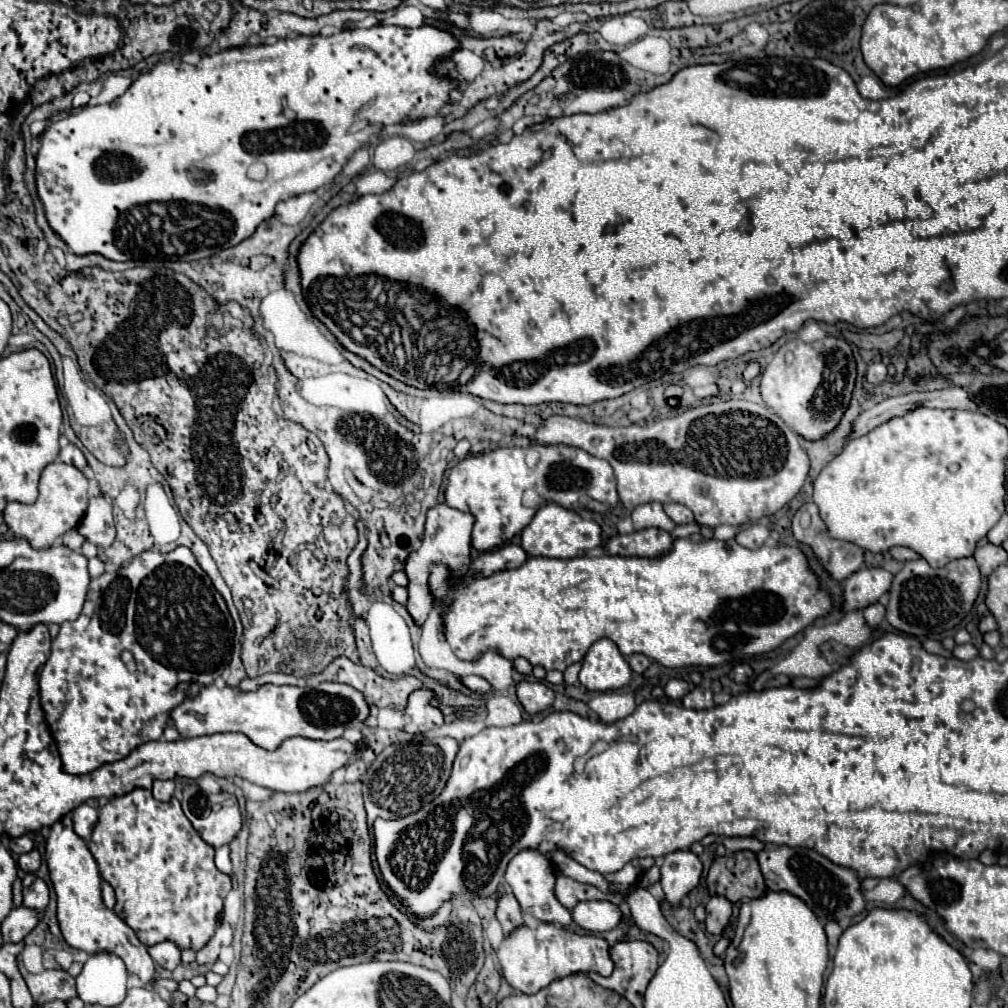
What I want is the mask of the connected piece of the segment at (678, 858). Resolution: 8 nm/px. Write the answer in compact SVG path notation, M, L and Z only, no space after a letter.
M674 851L662 861L660 885L668 905L680 905L680 901L698 885L702 875L702 863L692 851Z

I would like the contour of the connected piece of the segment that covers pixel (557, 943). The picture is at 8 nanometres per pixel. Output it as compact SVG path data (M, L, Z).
M538 923L536 929L526 925L514 929L504 937L500 947L496 949L498 965L508 981L508 985L520 993L538 993L548 987L554 979L572 975L572 973L590 973L596 971L600 975L610 975L614 963L608 955L608 943L602 937L594 935L578 935L562 925L554 923Z

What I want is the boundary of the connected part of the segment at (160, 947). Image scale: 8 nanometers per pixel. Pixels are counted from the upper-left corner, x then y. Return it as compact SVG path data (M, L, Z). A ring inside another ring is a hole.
M162 941L158 945L150 945L148 953L158 965L162 965L168 971L172 971L174 967L180 965L180 949L172 941Z

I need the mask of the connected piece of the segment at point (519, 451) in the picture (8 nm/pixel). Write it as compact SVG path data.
M528 445L470 455L450 471L446 503L454 509L470 511L476 517L472 547L482 553L504 545L532 521L536 509L522 505L526 489L538 491L542 497L540 505L558 503L574 511L592 509L606 513L618 503L616 479L610 463L570 445Z

